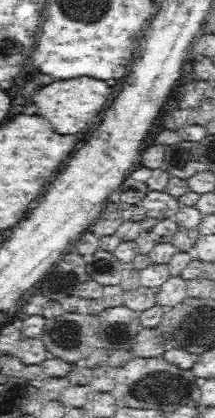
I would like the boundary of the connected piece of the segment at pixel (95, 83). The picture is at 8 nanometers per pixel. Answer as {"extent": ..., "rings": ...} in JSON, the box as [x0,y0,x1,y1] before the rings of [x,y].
{"extent":[33,76,111,134],"rings":[[[83,76],[79,80],[59,80],[49,86],[43,86],[35,94],[33,100],[35,100],[36,111],[34,114],[51,120],[55,132],[59,134],[79,134],[95,124],[97,116],[103,112],[103,106],[107,104],[109,92],[111,90],[103,80],[95,80],[89,76]]]}

